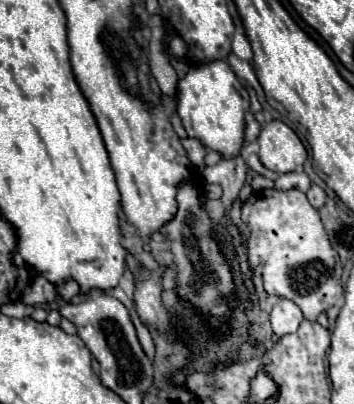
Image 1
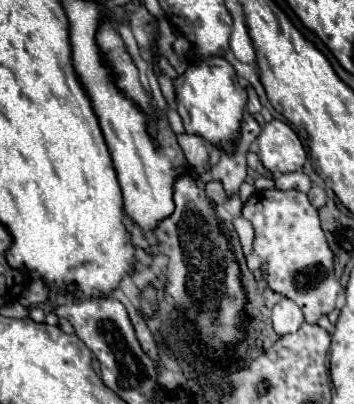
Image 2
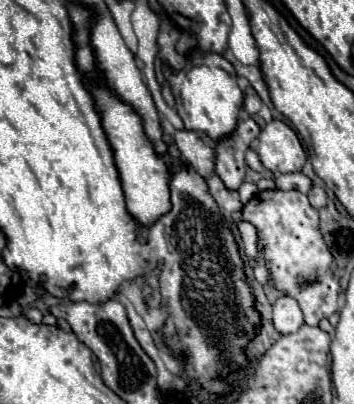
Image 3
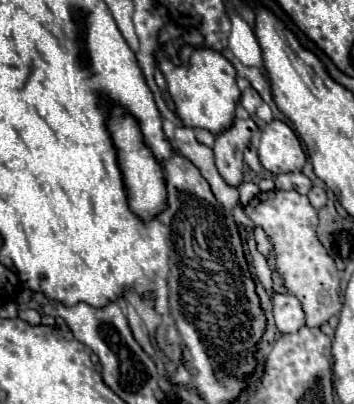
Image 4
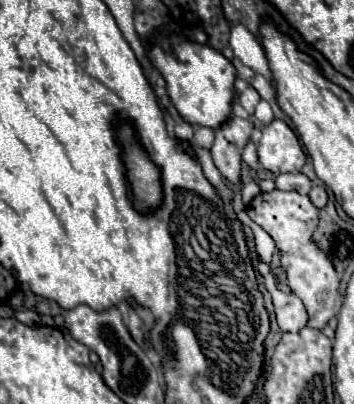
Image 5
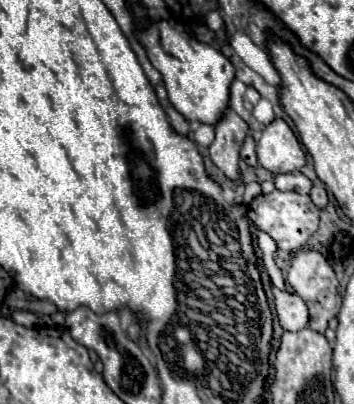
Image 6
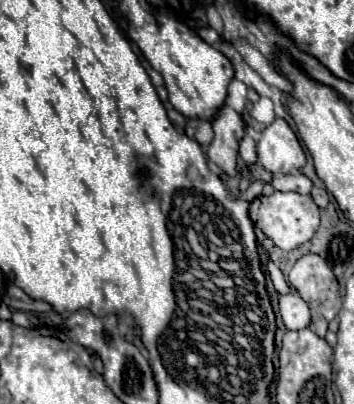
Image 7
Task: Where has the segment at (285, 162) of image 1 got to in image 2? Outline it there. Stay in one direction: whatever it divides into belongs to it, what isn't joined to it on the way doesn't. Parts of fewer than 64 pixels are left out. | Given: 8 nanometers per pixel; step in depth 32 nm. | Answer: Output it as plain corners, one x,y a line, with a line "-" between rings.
282,120
268,122
258,136
258,156
264,168
274,174
296,172
306,162
306,150
296,132

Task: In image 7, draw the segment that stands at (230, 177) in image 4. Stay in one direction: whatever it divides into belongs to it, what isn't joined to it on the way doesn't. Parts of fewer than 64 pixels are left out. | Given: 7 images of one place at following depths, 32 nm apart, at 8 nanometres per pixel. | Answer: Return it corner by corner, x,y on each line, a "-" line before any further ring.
224,106
216,120
212,122
214,140
208,148
208,160
220,166
228,176
236,176
236,160
238,160
238,142
246,132
246,124
232,108

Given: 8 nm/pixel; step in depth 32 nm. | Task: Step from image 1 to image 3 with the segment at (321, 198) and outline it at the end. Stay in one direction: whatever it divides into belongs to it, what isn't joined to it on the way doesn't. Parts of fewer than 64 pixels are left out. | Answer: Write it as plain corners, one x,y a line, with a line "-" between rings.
312,186
312,190
308,192
308,198
310,198
310,204
314,208
322,208
326,204
326,192
324,192
324,188

